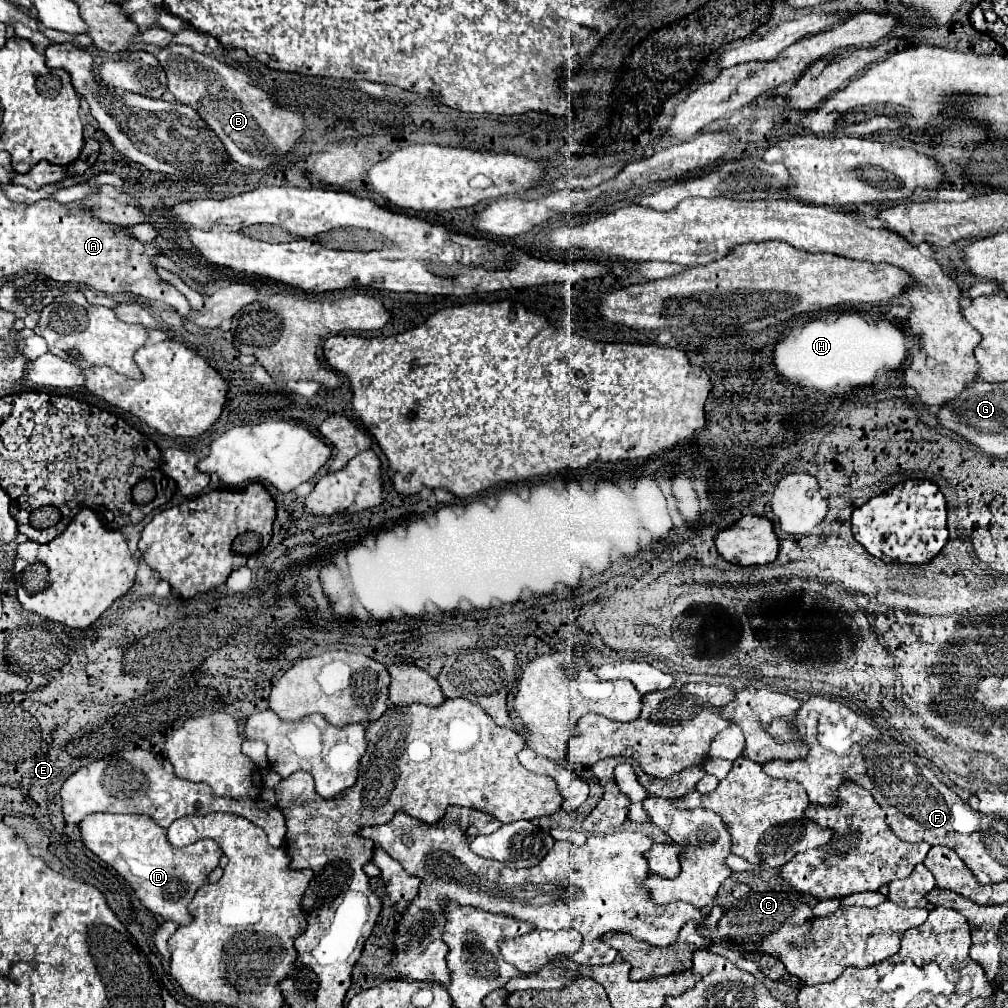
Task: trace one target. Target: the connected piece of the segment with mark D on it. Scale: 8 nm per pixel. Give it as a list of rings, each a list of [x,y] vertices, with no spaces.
[[[91,813],[91,817],[85,817],[77,827],[85,847],[111,865],[153,915],[179,925],[187,925],[191,921],[187,905],[195,891],[207,883],[207,875],[219,865],[223,855],[221,847],[211,839],[201,839],[193,845],[175,849],[167,841],[167,829],[159,827],[147,815]]]

